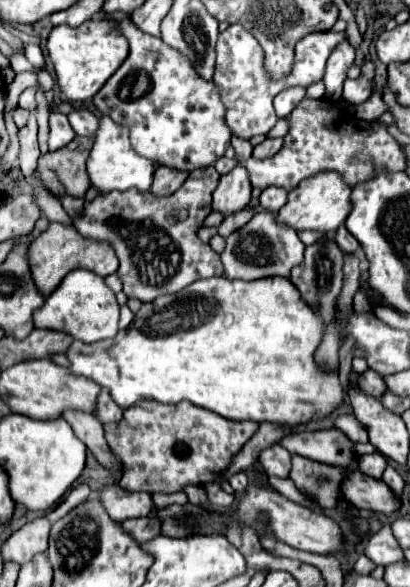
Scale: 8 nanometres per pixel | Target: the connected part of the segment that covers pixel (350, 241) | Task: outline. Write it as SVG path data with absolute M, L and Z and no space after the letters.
M339 226L335 240L337 240L339 248L341 248L343 252L347 252L347 254L355 254L355 252L361 248L361 244L355 240L355 236L349 234L349 230L347 230L345 226Z

